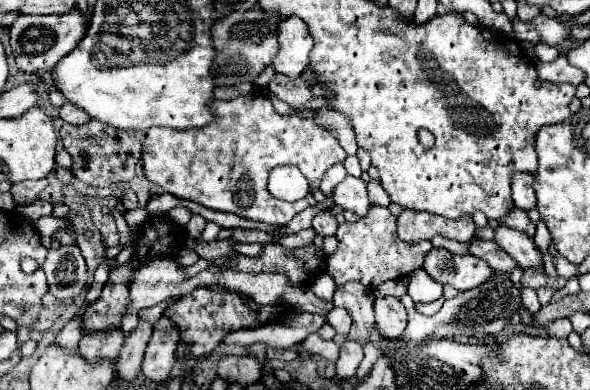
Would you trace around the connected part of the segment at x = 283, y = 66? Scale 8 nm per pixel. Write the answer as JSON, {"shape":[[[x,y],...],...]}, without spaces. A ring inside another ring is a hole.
{"shape":[[[288,17],[278,25],[278,53],[272,61],[272,69],[288,75],[298,77],[308,67],[308,55],[314,47],[308,29],[304,27],[302,19]]]}

